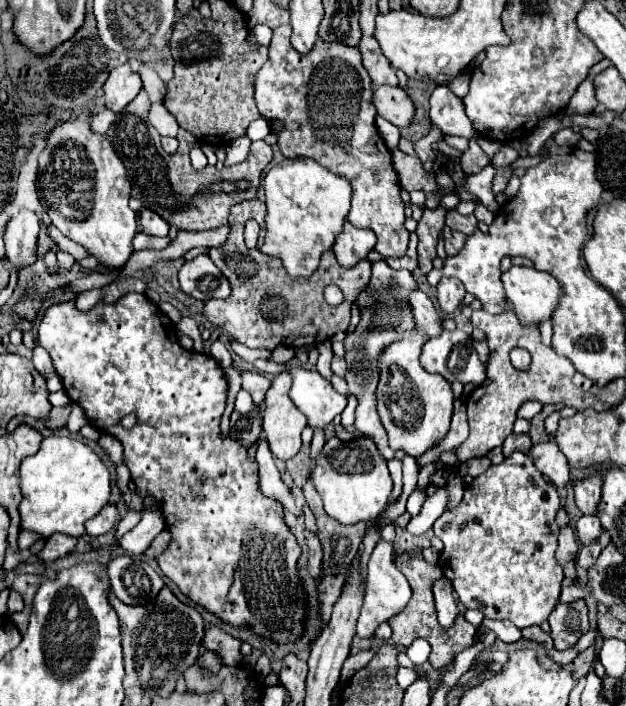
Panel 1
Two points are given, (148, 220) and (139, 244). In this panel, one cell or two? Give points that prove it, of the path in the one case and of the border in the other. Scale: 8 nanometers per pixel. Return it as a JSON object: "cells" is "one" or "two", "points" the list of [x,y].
{"cells":"two","points":[[143,231],[146,234],[149,234],[153,237],[168,237]]}

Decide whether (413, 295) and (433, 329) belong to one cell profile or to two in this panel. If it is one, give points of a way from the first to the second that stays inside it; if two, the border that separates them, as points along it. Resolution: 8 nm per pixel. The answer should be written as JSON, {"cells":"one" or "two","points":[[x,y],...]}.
{"cells":"one","points":[[423,310]]}

